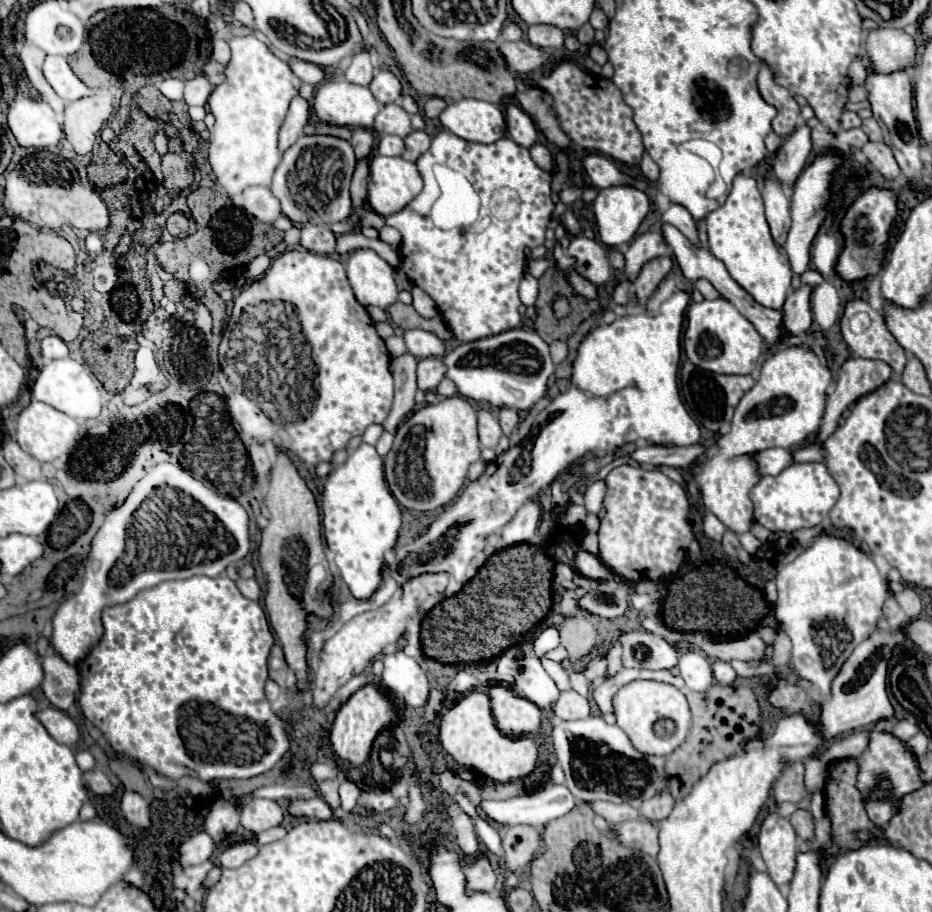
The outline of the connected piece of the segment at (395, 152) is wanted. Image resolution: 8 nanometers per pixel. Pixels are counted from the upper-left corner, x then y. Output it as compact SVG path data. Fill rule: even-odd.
M381 136L377 150L383 156L401 156L405 146L403 146L403 140L399 136Z

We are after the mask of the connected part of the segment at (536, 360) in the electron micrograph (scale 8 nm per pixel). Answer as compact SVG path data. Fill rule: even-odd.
M525 328L459 344L443 356L443 364L447 366L445 376L455 382L461 396L515 410L529 410L537 400L541 400L547 392L547 378L555 370L549 356L549 346L537 332Z

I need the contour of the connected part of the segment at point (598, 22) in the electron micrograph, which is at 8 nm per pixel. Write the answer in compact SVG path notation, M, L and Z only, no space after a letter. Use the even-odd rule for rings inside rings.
M595 8L593 10L593 14L591 14L591 18L589 18L589 22L591 22L591 26L595 28L595 30L605 30L607 28L607 16L603 14L603 10L601 8Z

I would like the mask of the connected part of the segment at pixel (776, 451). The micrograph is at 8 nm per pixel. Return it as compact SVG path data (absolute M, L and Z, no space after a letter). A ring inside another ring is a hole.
M771 448L771 450L761 450L759 454L755 454L757 466L759 466L759 474L761 476L777 476L783 468L791 466L791 452L783 450L783 448Z

